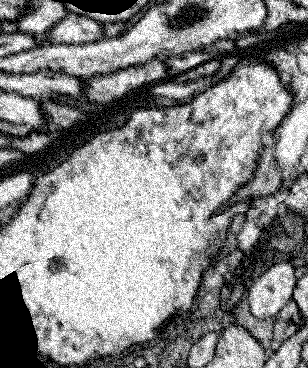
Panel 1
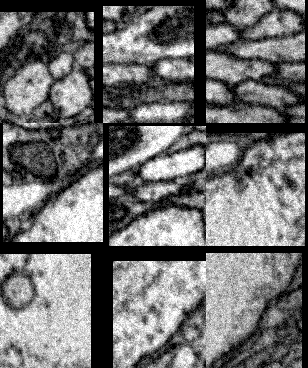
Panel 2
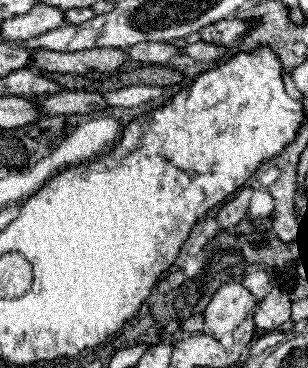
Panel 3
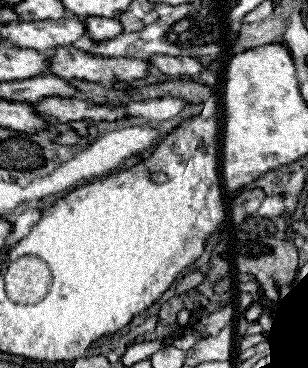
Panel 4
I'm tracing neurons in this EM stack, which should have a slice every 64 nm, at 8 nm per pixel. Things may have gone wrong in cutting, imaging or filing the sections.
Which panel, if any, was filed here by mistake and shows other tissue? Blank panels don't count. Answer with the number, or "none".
none

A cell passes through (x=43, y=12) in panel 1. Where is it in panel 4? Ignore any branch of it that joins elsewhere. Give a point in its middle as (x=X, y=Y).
(x=40, y=5)

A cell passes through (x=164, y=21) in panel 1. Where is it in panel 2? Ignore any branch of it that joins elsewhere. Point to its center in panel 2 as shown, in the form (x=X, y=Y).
(x=184, y=29)

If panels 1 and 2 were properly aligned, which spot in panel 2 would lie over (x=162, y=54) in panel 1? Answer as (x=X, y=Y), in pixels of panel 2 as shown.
(x=159, y=59)

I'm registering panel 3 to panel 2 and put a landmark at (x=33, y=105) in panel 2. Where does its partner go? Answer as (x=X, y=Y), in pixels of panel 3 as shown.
(x=232, y=325)

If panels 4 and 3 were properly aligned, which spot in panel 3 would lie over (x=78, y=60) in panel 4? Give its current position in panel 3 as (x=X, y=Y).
(x=47, y=52)

